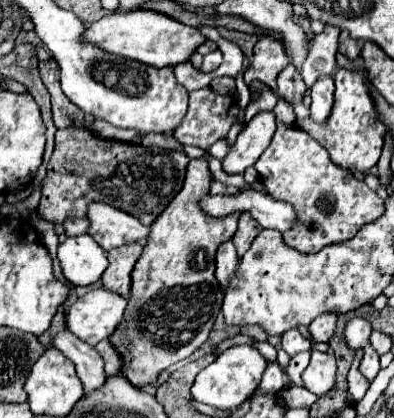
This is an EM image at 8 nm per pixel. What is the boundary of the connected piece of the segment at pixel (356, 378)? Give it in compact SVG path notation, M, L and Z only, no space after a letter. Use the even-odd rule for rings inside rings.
M351 367L351 369L349 369L347 381L349 381L349 393L351 393L351 397L353 397L355 401L361 401L363 395L367 393L367 389L369 389L371 383L359 373L357 367Z

